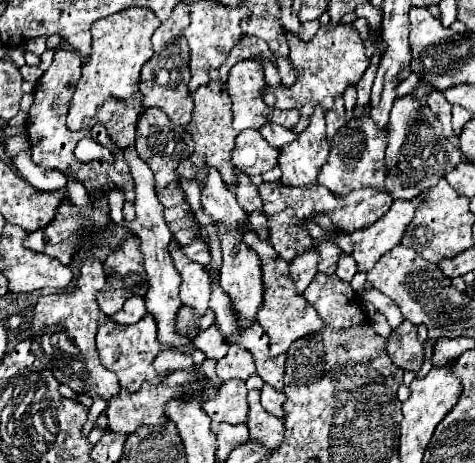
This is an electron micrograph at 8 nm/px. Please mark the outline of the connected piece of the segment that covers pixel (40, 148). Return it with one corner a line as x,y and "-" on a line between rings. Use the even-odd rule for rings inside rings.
59,48
55,52
55,58
51,62
51,66
43,72
43,76
39,78
37,86
35,86
35,102
29,110
25,128
27,128
27,138
31,144
31,158
35,164
39,166
49,166
49,170
61,170
65,176
73,176
79,182
91,182
95,180
95,194
103,192
107,184
115,184
117,188
121,188
125,192
125,208
123,208
123,216
125,222
131,222
135,218
135,182
131,178
131,170
127,166
125,160
125,150
127,148
115,148
115,144
111,142
111,136
107,134
107,128
97,126
95,132
91,132
89,136
93,140
97,140
101,146
109,148
115,156
115,164
113,166
97,160
89,164
79,164
73,158
73,148
78,142
88,134
88,130
80,130
77,132
69,132
65,126
65,116
67,116
67,104
71,100
73,94
73,82
77,82
81,76
81,56
71,50
71,48
-
99,190
99,192
97,192

